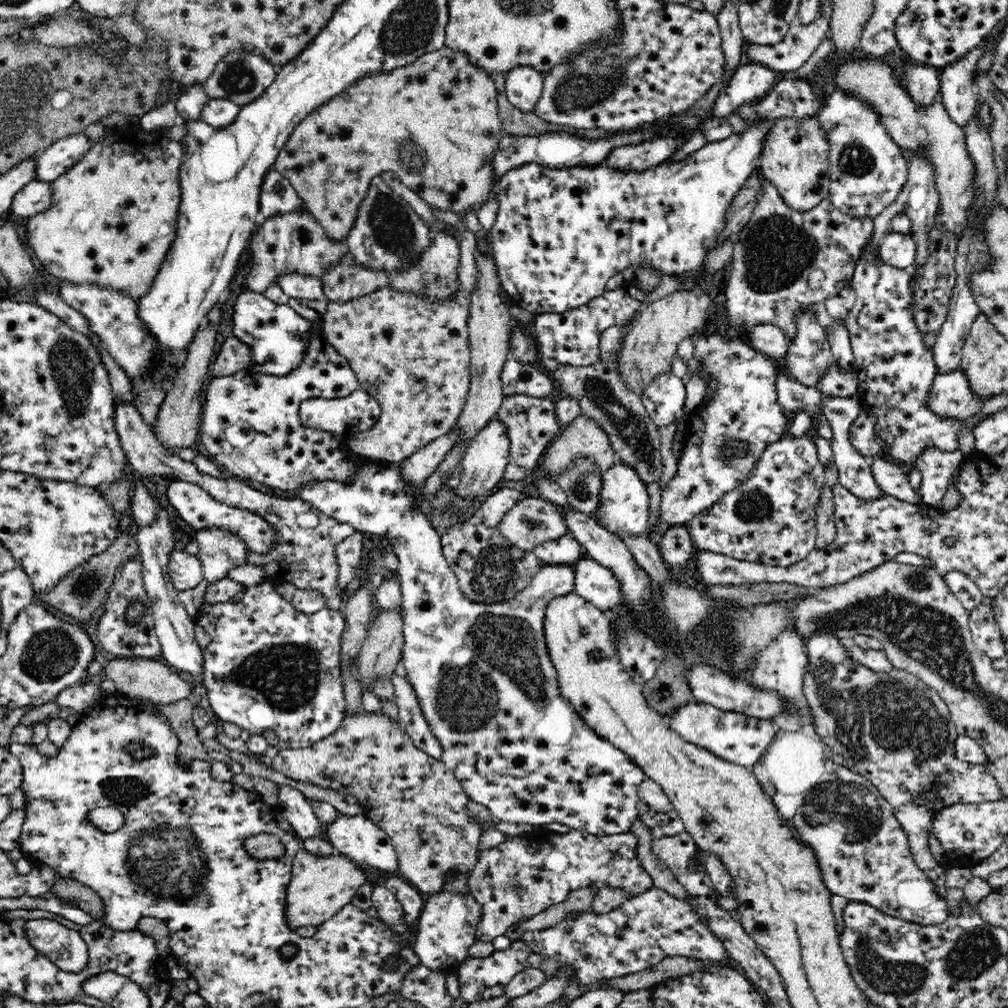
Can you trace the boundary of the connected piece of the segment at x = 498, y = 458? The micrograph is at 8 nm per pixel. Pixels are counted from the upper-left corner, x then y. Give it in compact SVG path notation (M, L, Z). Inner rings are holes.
M494 416L471 441L460 462L459 483L455 486L455 493L460 498L483 499L493 492L494 486L503 479L506 465L510 462L510 439L505 426Z

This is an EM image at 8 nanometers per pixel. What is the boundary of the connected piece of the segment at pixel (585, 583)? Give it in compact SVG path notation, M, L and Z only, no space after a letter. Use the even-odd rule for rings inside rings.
M590 557L573 564L576 571L573 597L582 597L600 610L608 610L621 601L622 582L609 567L600 566Z

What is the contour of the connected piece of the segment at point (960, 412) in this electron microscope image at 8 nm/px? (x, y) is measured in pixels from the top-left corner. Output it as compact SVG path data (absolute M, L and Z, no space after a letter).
M959 366L953 371L940 373L928 390L926 405L940 417L967 419L976 416L983 405L969 390Z

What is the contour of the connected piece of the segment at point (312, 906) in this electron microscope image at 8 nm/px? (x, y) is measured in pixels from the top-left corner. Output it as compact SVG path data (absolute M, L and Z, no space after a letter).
M301 846L294 857L290 884L287 888L286 924L290 924L294 930L304 926L318 928L343 906L352 903L355 893L364 884L369 884L369 881L359 863L342 854L314 856Z

